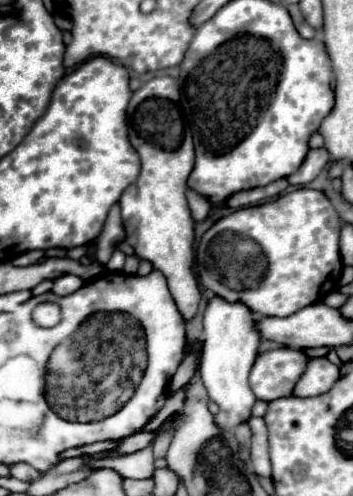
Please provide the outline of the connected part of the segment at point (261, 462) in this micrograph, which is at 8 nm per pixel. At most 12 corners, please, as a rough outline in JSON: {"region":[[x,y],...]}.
{"region":[[250,417],[252,469],[270,477],[268,431],[262,417]]}

